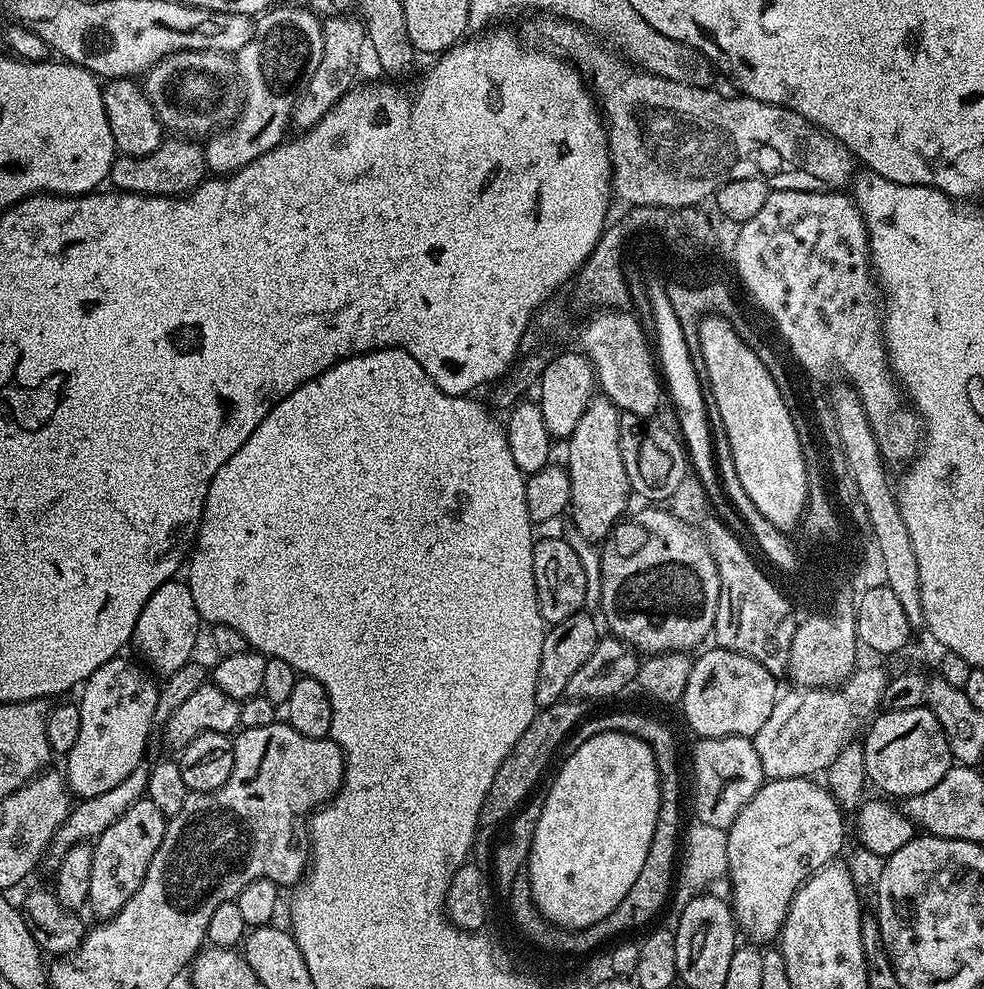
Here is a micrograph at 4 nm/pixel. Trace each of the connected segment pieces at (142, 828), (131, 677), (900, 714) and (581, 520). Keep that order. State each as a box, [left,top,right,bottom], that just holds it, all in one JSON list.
[[87,798,168,921],[64,656,159,799],[863,706,954,798],[566,399,630,541]]

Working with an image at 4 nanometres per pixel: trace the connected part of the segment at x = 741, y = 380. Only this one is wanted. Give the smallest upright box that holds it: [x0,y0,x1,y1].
[698,315,808,530]

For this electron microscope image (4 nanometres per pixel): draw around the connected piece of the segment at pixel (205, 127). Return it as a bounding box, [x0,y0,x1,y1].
[142,50,240,138]

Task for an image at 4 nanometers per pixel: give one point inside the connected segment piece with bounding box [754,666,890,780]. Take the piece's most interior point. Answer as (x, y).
(807, 729)

